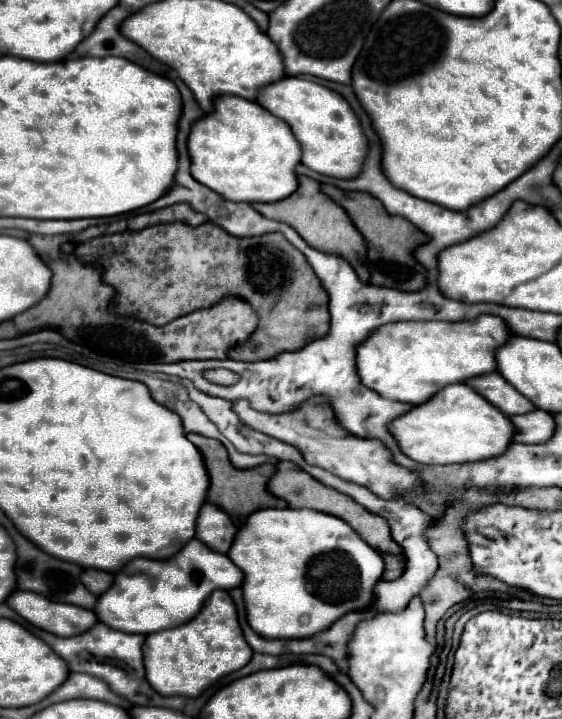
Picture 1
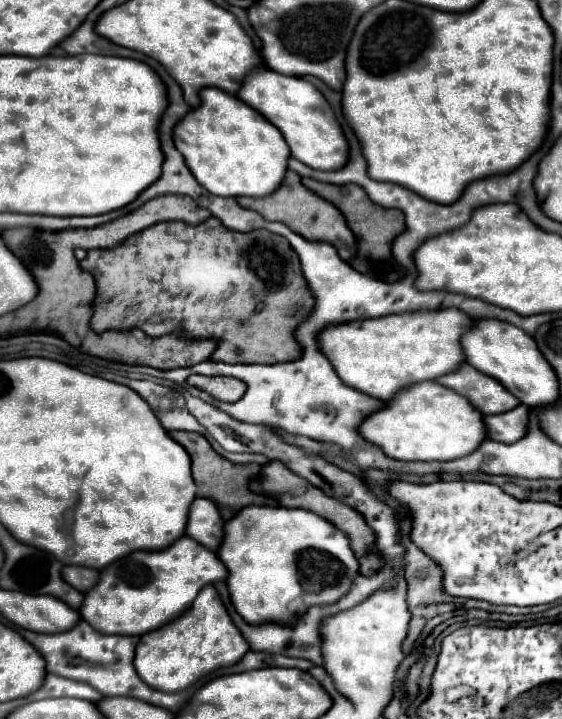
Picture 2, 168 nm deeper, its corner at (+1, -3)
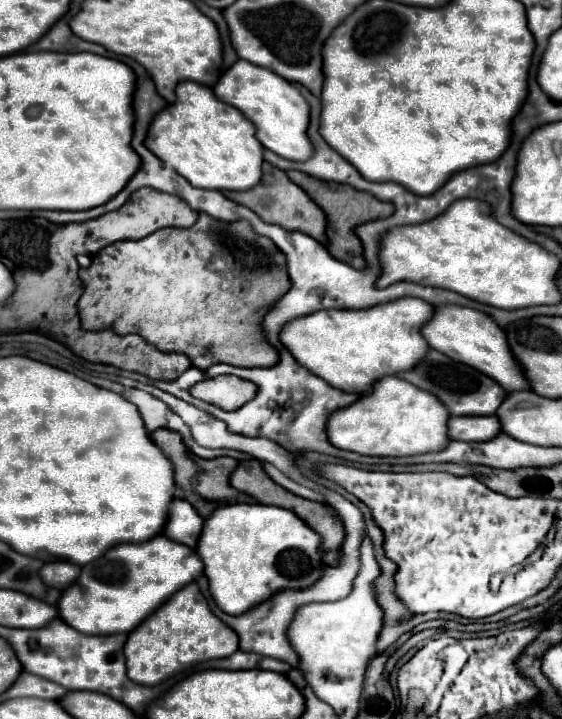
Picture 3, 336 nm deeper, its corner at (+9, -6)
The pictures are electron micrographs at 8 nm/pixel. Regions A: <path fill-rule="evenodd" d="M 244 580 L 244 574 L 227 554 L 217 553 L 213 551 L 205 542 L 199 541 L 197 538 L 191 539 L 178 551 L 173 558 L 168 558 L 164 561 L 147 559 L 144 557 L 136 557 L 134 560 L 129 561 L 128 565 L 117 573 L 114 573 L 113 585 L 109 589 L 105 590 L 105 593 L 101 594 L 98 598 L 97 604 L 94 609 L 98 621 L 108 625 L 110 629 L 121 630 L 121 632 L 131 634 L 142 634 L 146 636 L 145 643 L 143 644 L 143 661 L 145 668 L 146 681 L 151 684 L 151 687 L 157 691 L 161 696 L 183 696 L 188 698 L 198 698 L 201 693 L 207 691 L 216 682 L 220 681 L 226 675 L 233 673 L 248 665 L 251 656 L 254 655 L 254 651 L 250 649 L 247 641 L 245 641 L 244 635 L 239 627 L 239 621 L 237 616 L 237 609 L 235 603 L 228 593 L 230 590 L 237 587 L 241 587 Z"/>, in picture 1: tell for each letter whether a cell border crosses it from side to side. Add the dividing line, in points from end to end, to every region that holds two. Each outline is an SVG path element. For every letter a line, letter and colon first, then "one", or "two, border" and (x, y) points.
A: two, border (228, 591), (223, 589), (215, 590), (189, 620), (176, 626), (151, 632), (146, 636)

